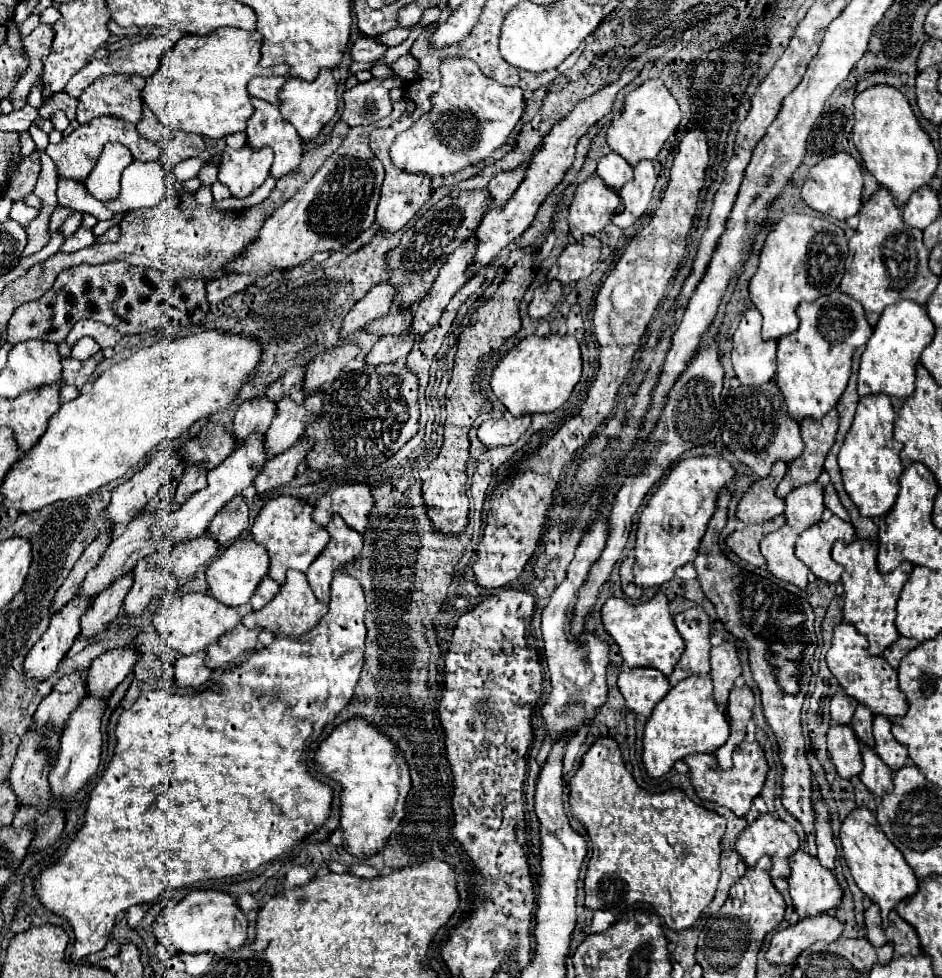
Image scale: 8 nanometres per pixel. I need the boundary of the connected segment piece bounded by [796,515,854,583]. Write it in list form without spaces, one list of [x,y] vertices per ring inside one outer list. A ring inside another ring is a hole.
[[[832,515],[828,521],[818,521],[798,535],[796,557],[804,561],[818,579],[838,583],[844,567],[840,567],[830,555],[832,545],[838,539],[852,541],[854,527],[852,523],[846,523],[840,517]]]

